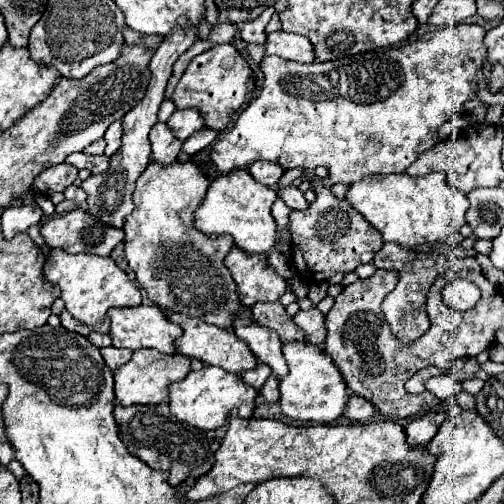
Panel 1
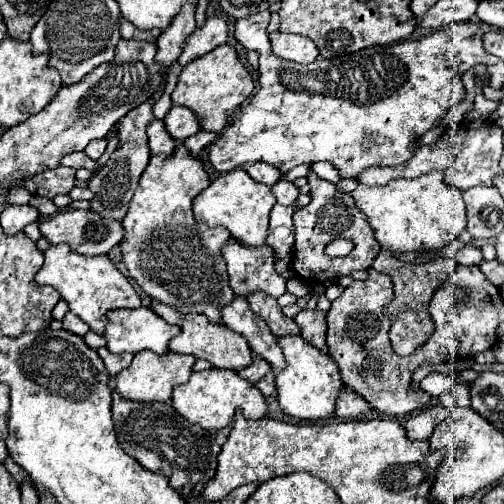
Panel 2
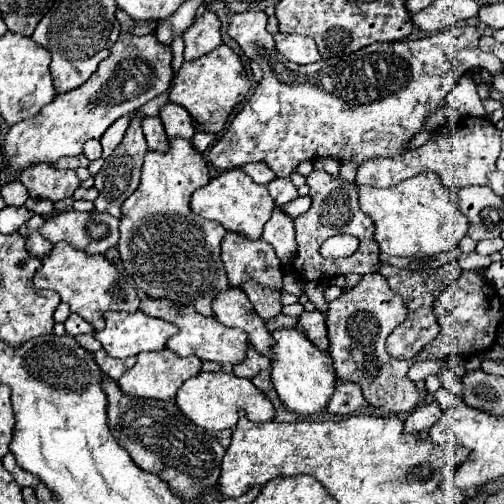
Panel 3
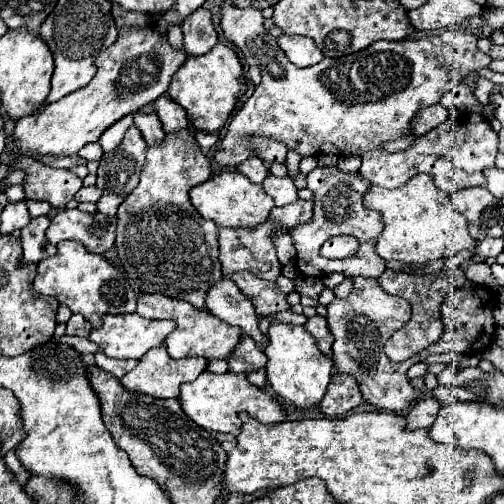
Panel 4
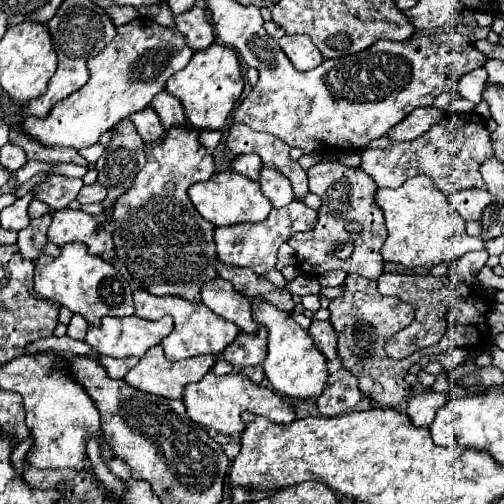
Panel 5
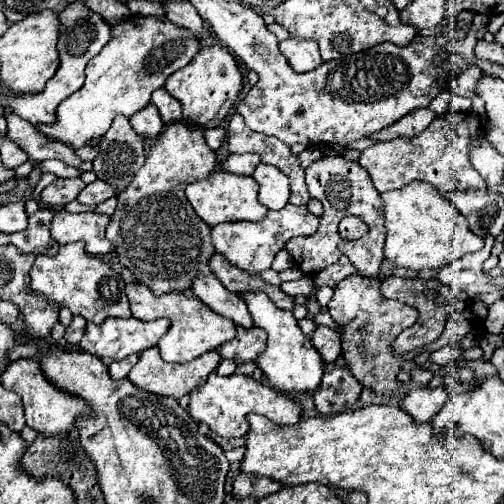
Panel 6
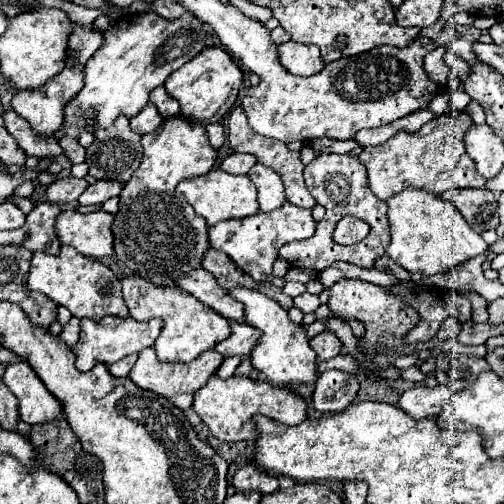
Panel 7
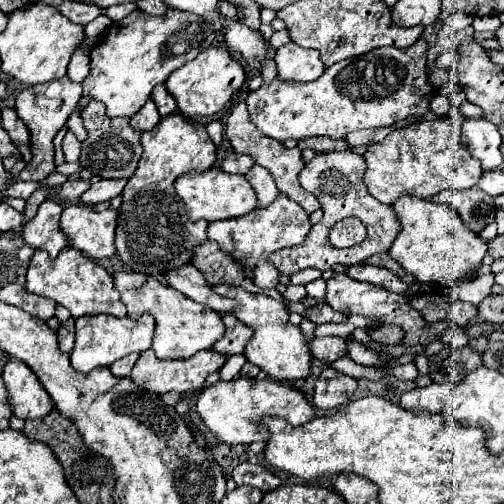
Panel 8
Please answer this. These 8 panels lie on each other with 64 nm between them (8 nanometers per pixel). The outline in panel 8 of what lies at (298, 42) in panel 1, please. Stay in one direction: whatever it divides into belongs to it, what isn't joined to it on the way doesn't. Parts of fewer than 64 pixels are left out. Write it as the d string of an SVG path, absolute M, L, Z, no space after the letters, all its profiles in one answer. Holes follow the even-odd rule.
M294 42L276 50L276 66L278 78L284 82L314 82L324 72L320 54Z

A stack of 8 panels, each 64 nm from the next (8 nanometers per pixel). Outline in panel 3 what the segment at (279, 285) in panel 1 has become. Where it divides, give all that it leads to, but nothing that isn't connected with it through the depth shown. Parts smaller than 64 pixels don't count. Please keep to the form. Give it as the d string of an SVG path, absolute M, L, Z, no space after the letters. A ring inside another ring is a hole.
M226 232L224 240L222 240L222 262L224 262L224 270L228 276L230 286L240 288L246 280L256 278L262 286L268 288L282 288L282 262L278 260L274 248L266 242L266 240L244 240L242 236L232 236L230 232Z

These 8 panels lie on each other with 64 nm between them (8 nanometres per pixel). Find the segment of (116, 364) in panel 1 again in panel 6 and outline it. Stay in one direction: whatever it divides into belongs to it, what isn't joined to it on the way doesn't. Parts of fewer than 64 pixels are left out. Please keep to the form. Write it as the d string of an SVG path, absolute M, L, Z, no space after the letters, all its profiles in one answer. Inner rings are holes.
M128 356L120 362L110 362L108 364L108 370L110 370L110 376L112 378L126 378L128 372L132 370L132 366L138 362L138 356Z

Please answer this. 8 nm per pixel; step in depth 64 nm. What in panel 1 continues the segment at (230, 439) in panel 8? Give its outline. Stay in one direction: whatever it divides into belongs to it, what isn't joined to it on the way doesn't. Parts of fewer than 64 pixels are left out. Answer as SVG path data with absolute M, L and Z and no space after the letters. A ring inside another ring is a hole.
M206 366L198 372L190 372L182 382L170 386L170 412L180 422L186 422L200 430L216 430L226 422L234 408L238 408L242 418L252 418L256 410L256 398L258 392L244 384L236 374L230 374L216 366Z

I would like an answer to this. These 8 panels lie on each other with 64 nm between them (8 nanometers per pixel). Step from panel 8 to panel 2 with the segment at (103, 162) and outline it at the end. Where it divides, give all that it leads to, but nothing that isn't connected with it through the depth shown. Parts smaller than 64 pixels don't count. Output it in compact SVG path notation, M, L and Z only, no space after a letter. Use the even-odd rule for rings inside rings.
M160 88L152 100L140 104L138 108L134 108L132 112L128 112L124 116L124 120L120 120L120 132L118 132L118 148L110 154L110 160L108 164L96 172L90 180L88 180L88 188L96 194L94 200L90 202L92 210L98 212L100 216L108 216L108 218L114 218L114 220L122 220L126 210L128 210L128 202L138 186L138 180L140 180L140 174L144 172L146 164L148 164L148 158L150 158L150 148L148 148L148 136L146 136L146 126L154 120L154 114L152 114L152 102L162 94L164 88Z

